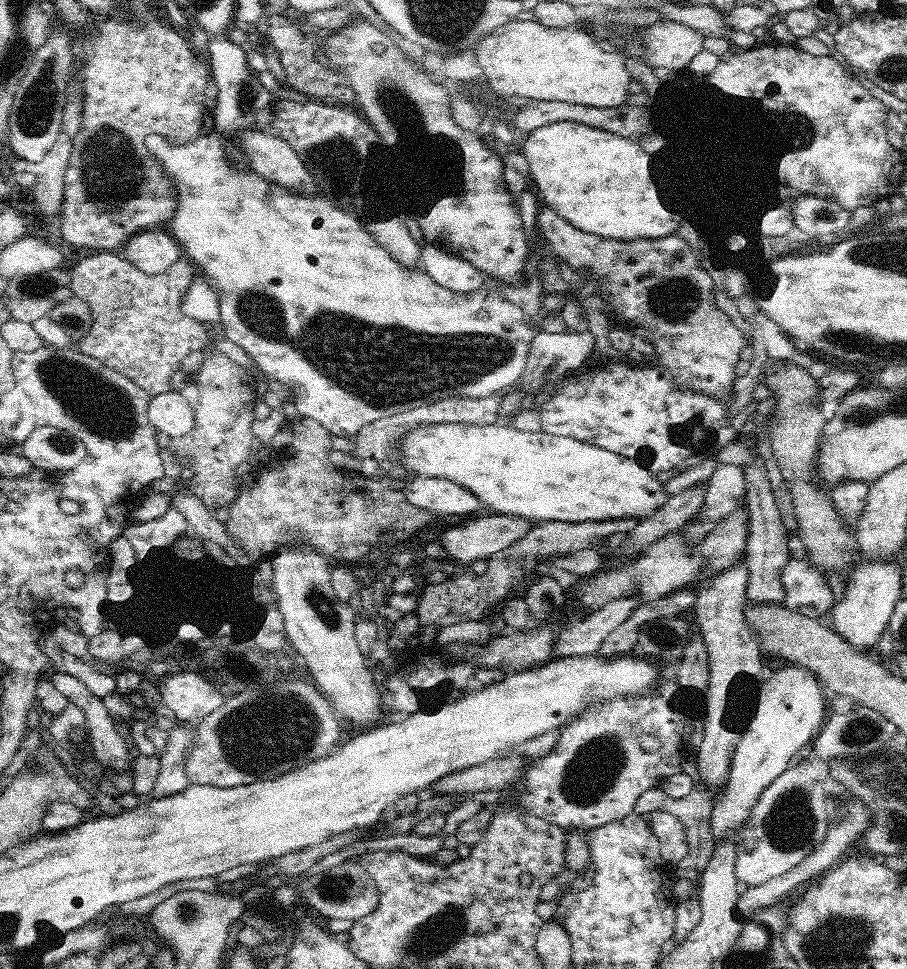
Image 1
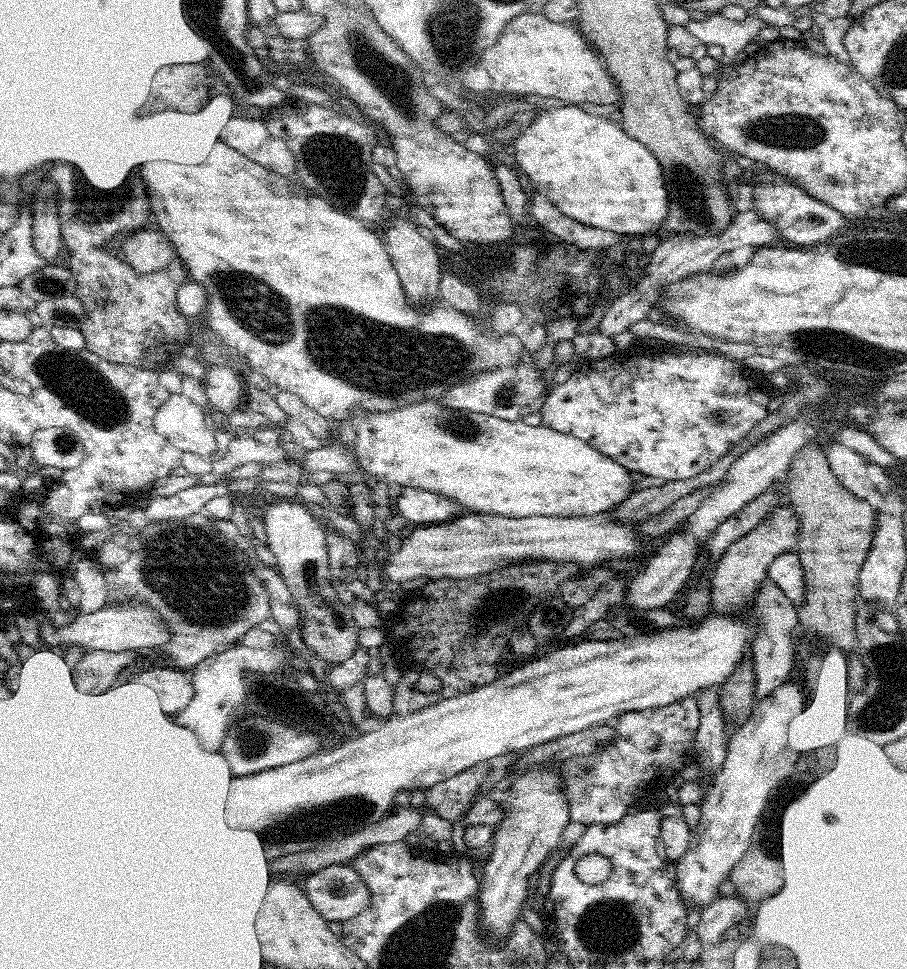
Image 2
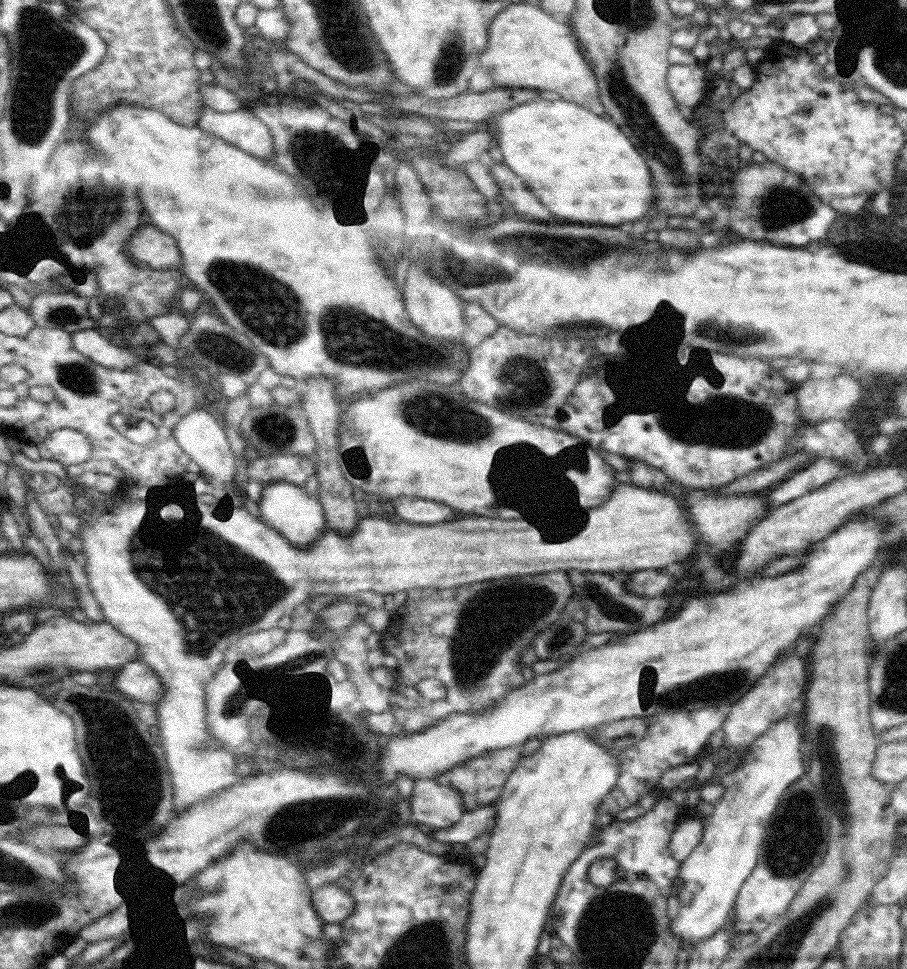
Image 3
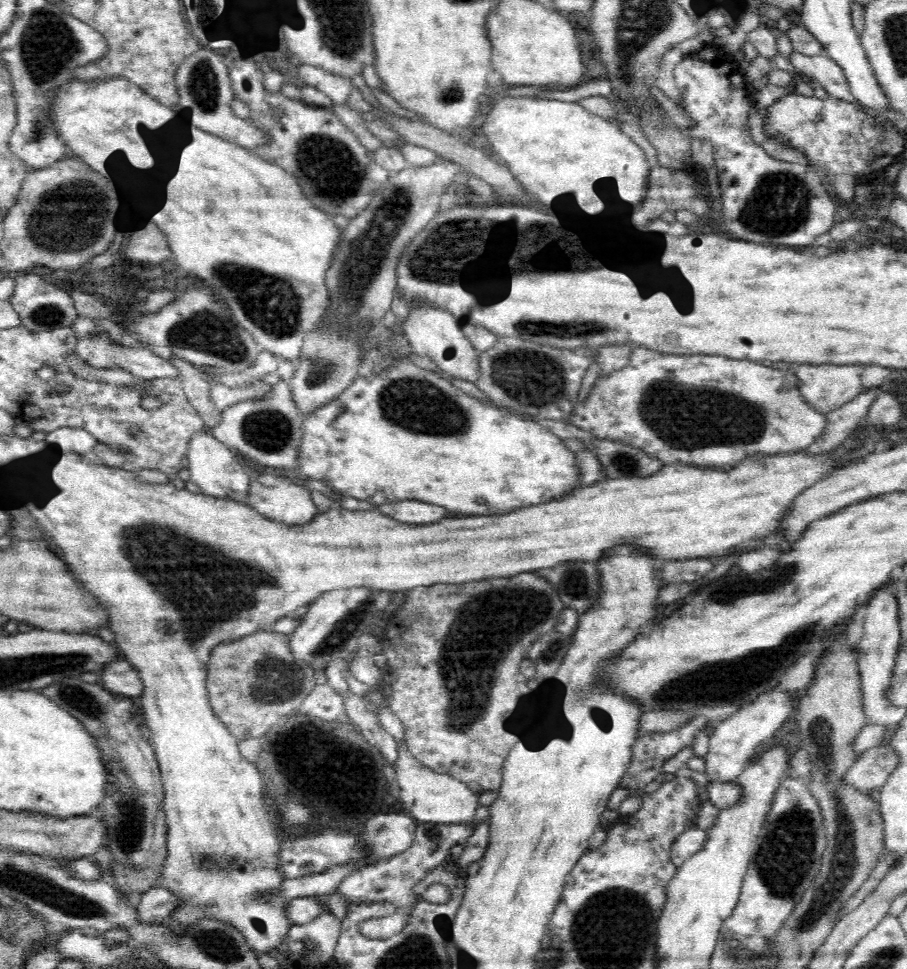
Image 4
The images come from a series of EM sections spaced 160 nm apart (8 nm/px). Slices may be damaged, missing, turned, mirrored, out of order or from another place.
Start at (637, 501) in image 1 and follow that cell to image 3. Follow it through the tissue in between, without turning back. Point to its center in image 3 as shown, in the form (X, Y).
(417, 439)

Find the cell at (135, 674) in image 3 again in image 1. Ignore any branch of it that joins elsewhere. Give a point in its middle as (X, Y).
(191, 698)

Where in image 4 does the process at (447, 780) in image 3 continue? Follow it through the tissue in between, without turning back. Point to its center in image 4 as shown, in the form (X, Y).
(454, 652)

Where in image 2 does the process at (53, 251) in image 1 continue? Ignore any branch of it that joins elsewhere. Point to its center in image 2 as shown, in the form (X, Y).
(17, 258)

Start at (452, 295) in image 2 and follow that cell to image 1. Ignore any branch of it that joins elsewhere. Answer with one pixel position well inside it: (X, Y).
(458, 275)

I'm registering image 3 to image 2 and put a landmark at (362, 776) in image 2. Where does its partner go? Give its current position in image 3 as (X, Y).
(368, 777)

